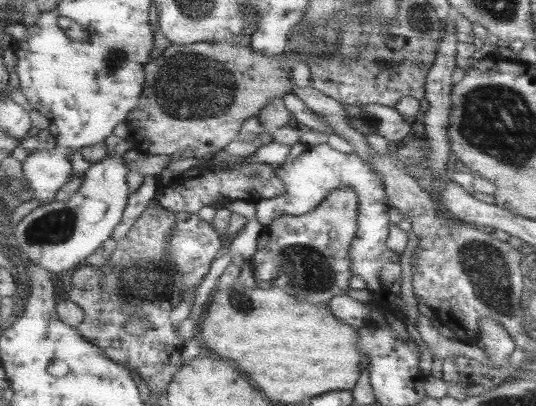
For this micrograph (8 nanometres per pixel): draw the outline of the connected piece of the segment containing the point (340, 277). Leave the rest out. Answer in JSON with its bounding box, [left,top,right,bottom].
[252,187,360,303]

